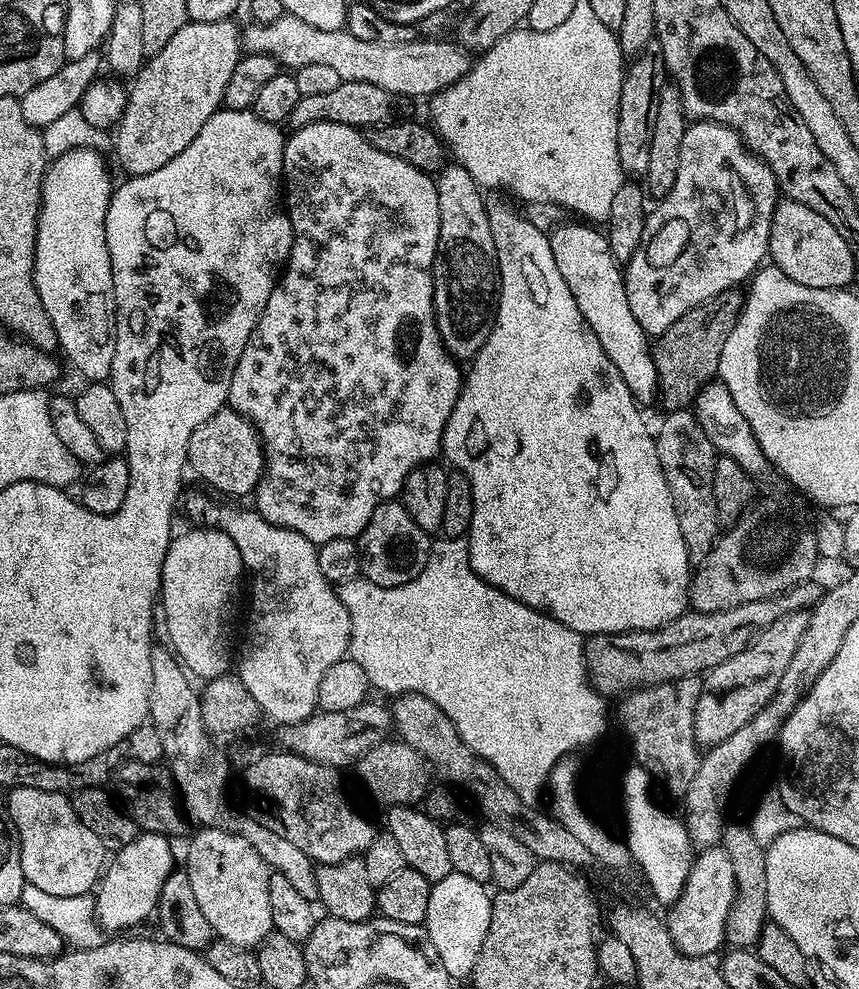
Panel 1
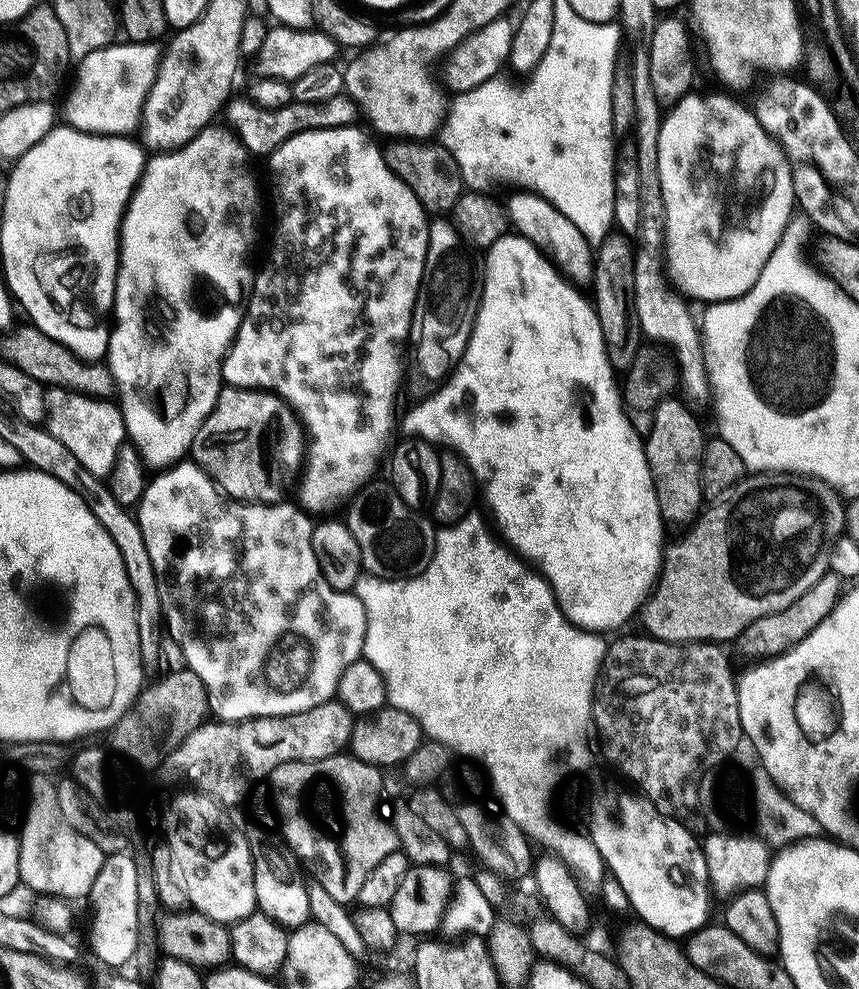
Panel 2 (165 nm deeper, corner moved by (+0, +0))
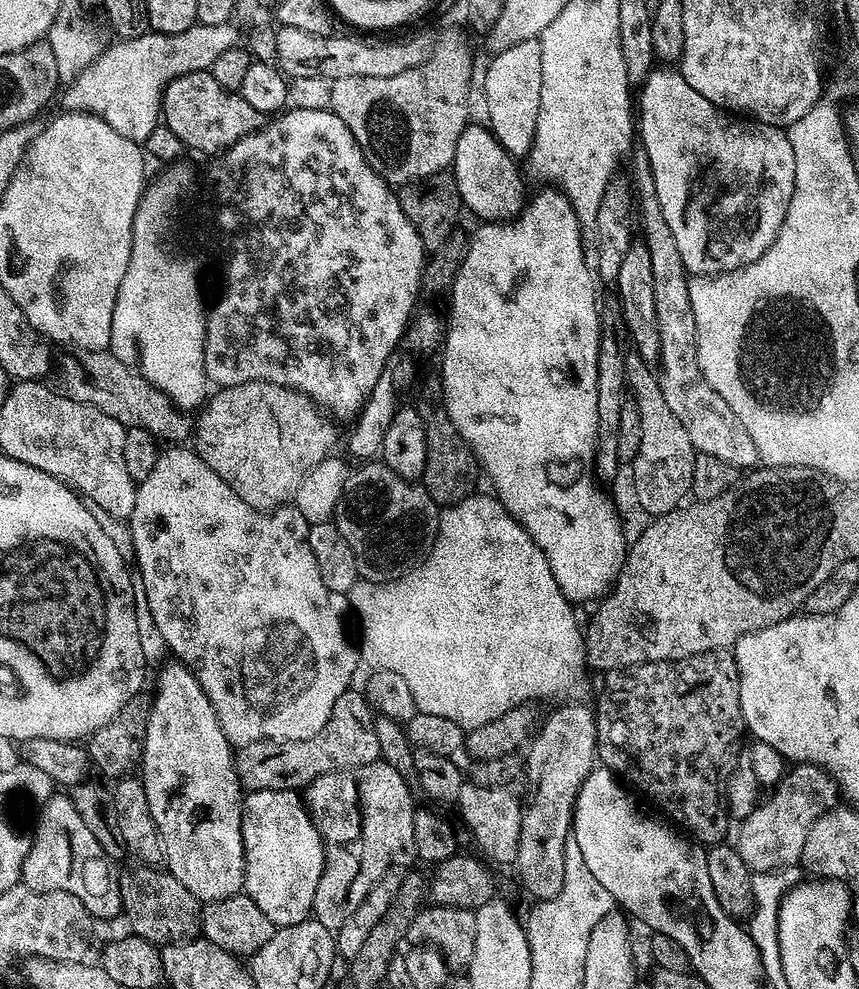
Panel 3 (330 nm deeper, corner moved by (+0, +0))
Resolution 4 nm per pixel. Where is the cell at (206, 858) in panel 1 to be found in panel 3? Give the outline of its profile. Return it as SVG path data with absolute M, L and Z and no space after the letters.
M183 666L175 667L163 669L165 672L160 676L160 689L156 692L152 713L146 716L142 737L142 783L148 809L164 844L167 871L178 878L178 882L182 882L182 886L186 886L197 900L217 902L241 895L244 886L244 843L240 829L242 785L235 769L230 767L234 760L233 745L220 729L212 704L195 676Z

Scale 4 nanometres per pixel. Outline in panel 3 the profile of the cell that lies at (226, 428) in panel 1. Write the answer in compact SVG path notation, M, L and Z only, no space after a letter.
M265 380L229 384L214 392L199 409L200 417L194 420L196 455L253 510L279 510L295 501L303 480L330 452L328 447L332 444L332 428L327 424L329 421L322 415L321 409L313 404L310 397L284 384L271 384Z

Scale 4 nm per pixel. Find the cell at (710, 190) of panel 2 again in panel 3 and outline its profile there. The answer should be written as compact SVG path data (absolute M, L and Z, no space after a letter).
M679 74L673 76L673 80L650 78L642 86L644 94L640 100L638 98L638 130L639 133L641 130L644 138L642 149L649 154L658 202L662 202L662 214L666 214L666 222L670 222L670 230L674 233L674 242L678 242L678 254L682 254L685 272L696 278L717 278L735 273L745 264L753 264L775 242L782 222L786 218L790 198L794 194L794 166L796 165L794 150L790 146L787 135L781 129L774 128L771 124L753 122L748 118L733 118L727 111L717 108L715 104L702 98L702 94L698 94L698 90L691 88L683 76Z

